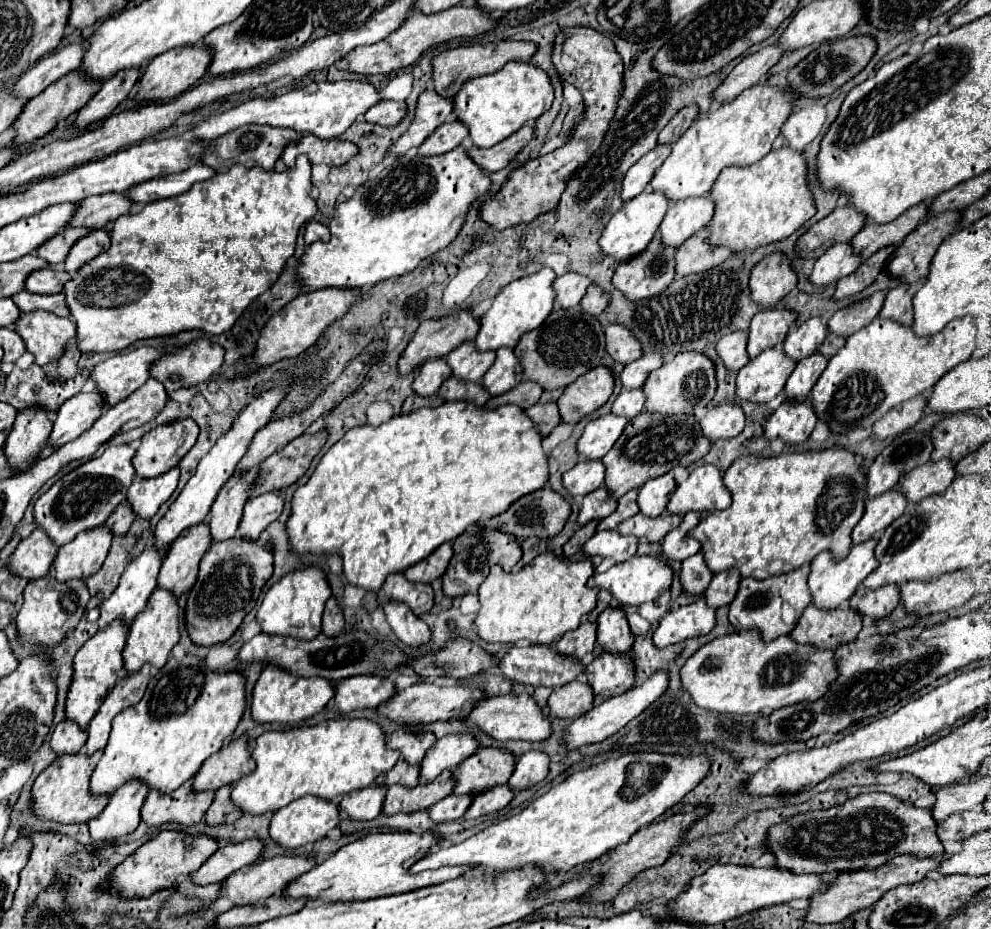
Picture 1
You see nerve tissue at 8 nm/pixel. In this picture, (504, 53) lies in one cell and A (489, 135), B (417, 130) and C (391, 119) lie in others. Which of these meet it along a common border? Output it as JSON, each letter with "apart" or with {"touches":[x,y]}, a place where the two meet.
{"A":{"touches":[490,73]},"B":{"touches":[440,94]},"C":"apart"}

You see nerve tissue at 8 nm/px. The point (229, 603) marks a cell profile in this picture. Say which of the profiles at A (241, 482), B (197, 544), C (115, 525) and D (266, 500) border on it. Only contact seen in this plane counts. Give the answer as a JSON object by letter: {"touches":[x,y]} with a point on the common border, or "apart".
{"A":{"touches":[223,541]},"B":{"touches":[198,569]},"C":"apart","D":{"touches":[245,539]}}

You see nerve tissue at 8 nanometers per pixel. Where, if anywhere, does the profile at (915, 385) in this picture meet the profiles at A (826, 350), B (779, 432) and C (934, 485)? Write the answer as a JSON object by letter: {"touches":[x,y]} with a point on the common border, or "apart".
{"A":{"touches":[839,350]},"B":{"touches":[813,410]},"C":"apart"}

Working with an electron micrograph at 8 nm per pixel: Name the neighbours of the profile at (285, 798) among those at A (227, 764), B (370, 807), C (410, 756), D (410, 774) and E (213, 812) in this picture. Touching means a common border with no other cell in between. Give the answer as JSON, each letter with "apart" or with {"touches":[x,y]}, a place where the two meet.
{"A":{"touches":[251,772]},"B":{"touches":[352,791]},"C":{"touches":[392,749]},"D":{"touches":[392,767]},"E":{"touches":[233,802]}}

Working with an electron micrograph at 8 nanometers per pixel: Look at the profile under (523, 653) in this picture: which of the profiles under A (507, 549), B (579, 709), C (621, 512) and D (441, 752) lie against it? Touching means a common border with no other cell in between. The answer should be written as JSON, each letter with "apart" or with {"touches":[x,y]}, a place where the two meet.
{"A":"apart","B":{"touches":[563,684]},"C":"apart","D":"apart"}

